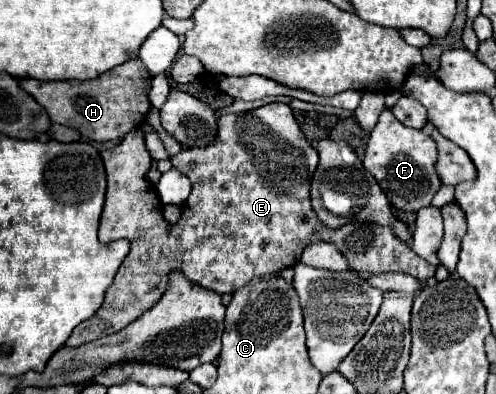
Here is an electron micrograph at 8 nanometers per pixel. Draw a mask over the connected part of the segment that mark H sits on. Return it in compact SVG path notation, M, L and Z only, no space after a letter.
M133 58L121 66L115 66L113 70L101 74L93 80L63 80L63 82L39 82L33 78L19 80L19 86L31 94L39 104L47 110L51 122L75 128L81 132L81 136L89 140L117 140L123 138L127 132L139 128L147 112L151 108L149 104L149 88L151 88L151 76L145 72L139 58Z

